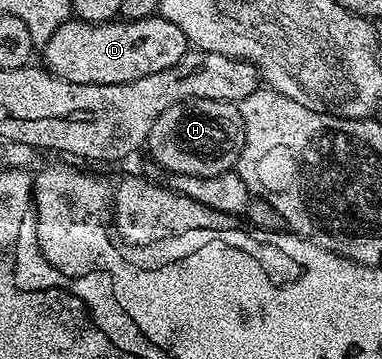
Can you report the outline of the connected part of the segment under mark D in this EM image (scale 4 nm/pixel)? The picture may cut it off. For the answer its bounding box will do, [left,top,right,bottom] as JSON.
[42,16,190,84]

